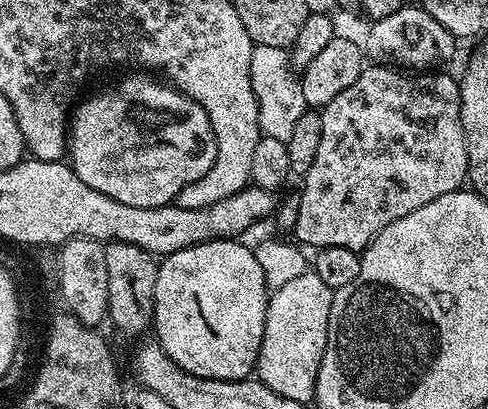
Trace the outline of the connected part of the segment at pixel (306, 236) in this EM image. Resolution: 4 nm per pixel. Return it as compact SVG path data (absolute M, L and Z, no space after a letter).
M370 64L362 68L359 79L347 87L347 91L339 91L331 103L320 110L322 119L322 134L320 136L319 151L315 154L315 161L311 169L303 176L305 186L299 189L301 202L299 203L299 215L297 216L297 228L295 237L302 246L316 251L327 247L347 247L351 251L364 250L370 245L395 219L403 219L403 215L411 215L411 211L419 211L419 207L427 207L431 199L439 199L439 195L447 195L451 191L462 188L466 184L469 175L469 160L467 159L467 143L461 126L461 87L456 76L452 77L445 71L421 71L415 77L408 77L408 72L388 64Z

